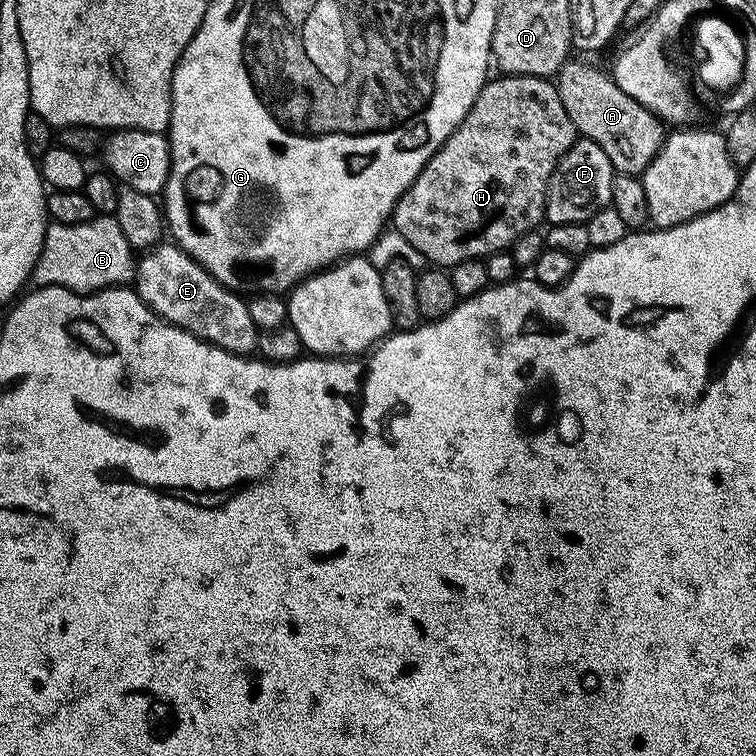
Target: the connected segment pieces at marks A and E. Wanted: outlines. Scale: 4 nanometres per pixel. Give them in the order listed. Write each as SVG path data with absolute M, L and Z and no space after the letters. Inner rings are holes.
M565 64L558 74L558 87L562 104L566 106L566 112L570 114L577 133L583 139L602 146L602 150L606 150L606 158L610 158L621 177L643 177L644 171L664 149L664 121L646 110L646 106L634 102L634 98L622 91L609 73L607 76L602 69L595 68L592 64Z
M161 243L143 258L145 260L141 259L136 269L134 291L140 295L140 300L146 302L146 306L152 309L155 316L162 317L175 328L194 334L199 340L205 340L208 344L233 352L236 356L251 357L259 349L262 333L257 328L254 318L250 318L248 300L243 295L223 288L197 260L190 258L190 254L176 247L175 243Z

